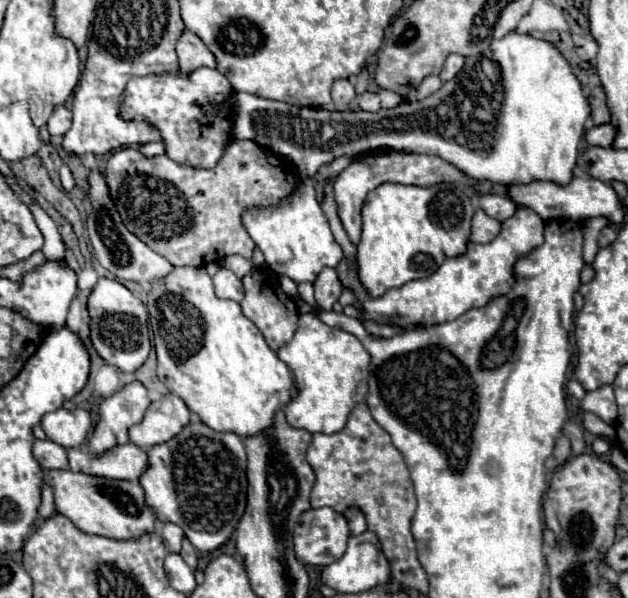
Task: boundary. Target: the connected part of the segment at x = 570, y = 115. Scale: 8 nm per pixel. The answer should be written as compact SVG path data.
M506 34L476 56L468 56L462 72L444 82L444 86L424 98L402 102L396 108L382 108L378 112L328 112L322 108L302 108L276 100L264 100L242 92L232 92L238 100L234 132L238 140L252 140L270 148L278 156L292 160L298 170L310 178L316 176L322 164L330 164L340 156L358 156L366 150L392 148L416 154L434 154L450 162L466 176L488 180L492 184L526 184L526 180L550 180L554 184L568 184L572 168L578 158L578 144L584 134L586 118L590 116L588 100L582 94L580 82L564 56L544 40L528 34Z

